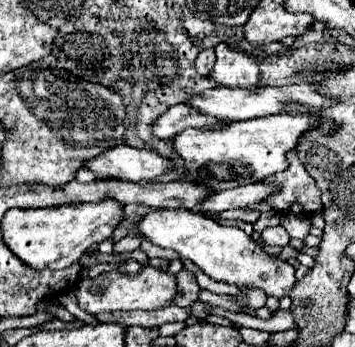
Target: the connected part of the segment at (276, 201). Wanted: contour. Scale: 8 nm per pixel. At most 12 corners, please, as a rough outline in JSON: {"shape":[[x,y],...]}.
{"shape":[[298,159],[264,179],[282,189],[266,203],[278,213],[322,211],[320,191]]}

